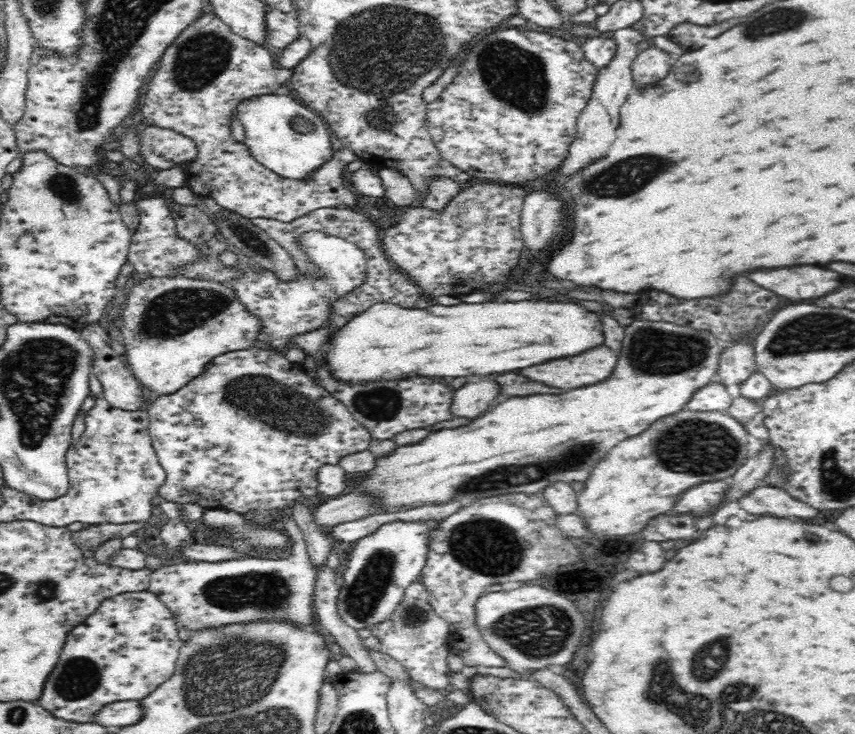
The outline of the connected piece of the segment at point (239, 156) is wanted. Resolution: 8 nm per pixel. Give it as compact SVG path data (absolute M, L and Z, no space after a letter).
M208 12L188 23L170 43L154 67L154 76L148 83L147 95L142 104L142 116L152 126L174 130L191 138L198 147L198 156L187 166L185 185L203 197L211 197L221 208L238 214L242 218L261 220L262 218L288 222L312 210L323 207L347 207L358 205L356 194L342 183L341 170L357 157L350 149L342 148L335 152L330 162L326 162L310 182L287 180L259 164L247 152L242 142L234 140L230 128L232 118L237 114L238 105L243 100L274 94L280 86L288 84L294 74L293 68L276 68L274 58L267 47L260 47L241 36L234 36L230 27L216 12Z

